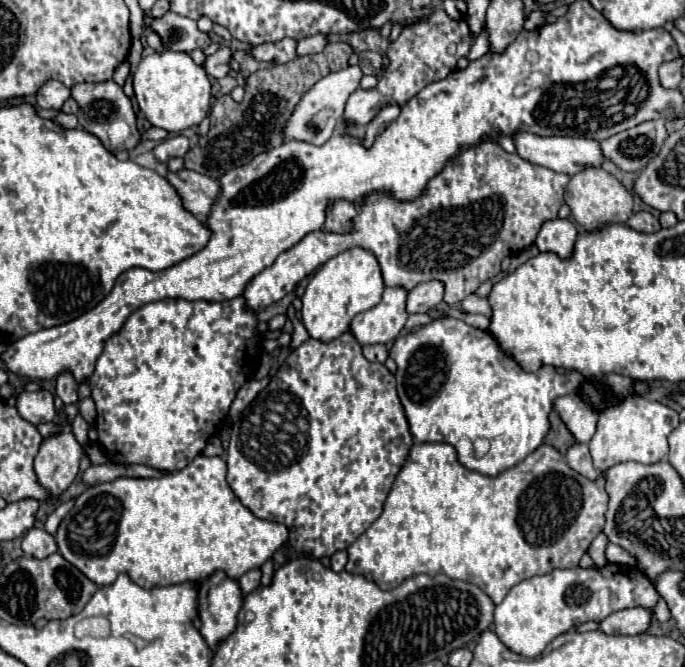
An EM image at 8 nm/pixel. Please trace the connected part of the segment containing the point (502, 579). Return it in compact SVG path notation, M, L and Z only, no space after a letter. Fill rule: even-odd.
M414 444L384 502L382 516L348 548L346 570L366 576L386 590L416 574L442 572L454 580L476 584L494 604L500 604L514 584L530 576L546 574L554 568L578 568L590 542L604 528L606 504L604 478L586 480L548 444L538 446L520 464L496 478L464 468L450 444Z

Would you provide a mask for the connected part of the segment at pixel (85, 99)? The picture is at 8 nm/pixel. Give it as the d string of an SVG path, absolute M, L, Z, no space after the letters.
M106 80L100 84L76 84L72 86L72 98L80 106L80 126L86 132L94 134L110 152L114 152L114 146L108 140L108 126L114 120L128 122L132 134L138 136L132 102L114 80Z

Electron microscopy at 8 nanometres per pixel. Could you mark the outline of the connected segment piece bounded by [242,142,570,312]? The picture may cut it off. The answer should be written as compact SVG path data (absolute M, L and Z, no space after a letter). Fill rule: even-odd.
M482 142L478 148L462 152L458 160L452 160L430 180L426 196L414 202L398 202L380 192L366 196L358 206L352 234L312 232L294 248L282 252L270 268L256 274L246 284L242 298L250 312L268 308L330 258L362 246L378 258L388 288L412 290L416 284L440 280L444 282L444 302L458 304L474 294L480 282L496 276L506 256L514 256L534 244L542 224L554 220L564 204L564 200L560 202L564 198L560 192L564 194L568 182L568 174L558 174L508 154L496 142Z

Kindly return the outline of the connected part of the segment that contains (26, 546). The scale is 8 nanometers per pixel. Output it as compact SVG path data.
M32 528L26 532L26 536L22 538L22 550L26 556L38 558L38 560L48 558L50 554L58 552L54 536L48 534L46 530L40 530L40 528Z

